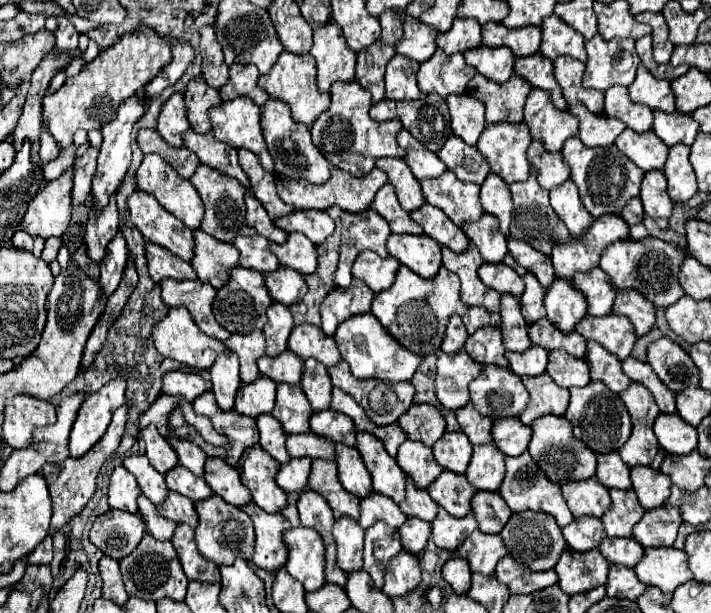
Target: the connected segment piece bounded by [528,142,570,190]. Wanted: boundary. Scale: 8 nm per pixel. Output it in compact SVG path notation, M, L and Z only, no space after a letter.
M532 142L528 148L528 162L538 170L538 182L544 190L554 190L570 176L568 168L562 162L562 154L548 154L546 150L540 150L536 142Z

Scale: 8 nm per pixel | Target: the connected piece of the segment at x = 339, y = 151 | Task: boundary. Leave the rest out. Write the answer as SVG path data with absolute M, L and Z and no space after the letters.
M334 82L330 88L332 104L312 124L312 142L324 154L324 158L352 176L366 176L378 158L406 158L406 150L396 142L396 134L402 130L402 122L374 122L368 114L370 94L358 82Z

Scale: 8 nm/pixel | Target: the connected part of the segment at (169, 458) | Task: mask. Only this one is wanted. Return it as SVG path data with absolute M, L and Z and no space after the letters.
M150 424L142 430L142 440L146 444L146 456L150 460L150 464L160 472L166 474L168 470L172 470L178 464L178 454L176 450L168 444L168 440L164 436L158 434L156 426Z

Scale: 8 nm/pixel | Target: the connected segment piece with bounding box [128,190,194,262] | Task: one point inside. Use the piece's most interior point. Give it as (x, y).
(159, 226)

